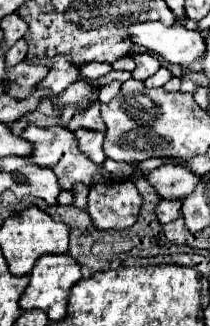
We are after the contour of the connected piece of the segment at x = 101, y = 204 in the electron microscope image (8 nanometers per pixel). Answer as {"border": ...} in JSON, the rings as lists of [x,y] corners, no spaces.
{"border":[[[110,180],[90,186],[86,212],[90,214],[90,220],[98,230],[124,230],[138,220],[140,204],[142,204],[142,196],[138,194],[132,180]]]}

